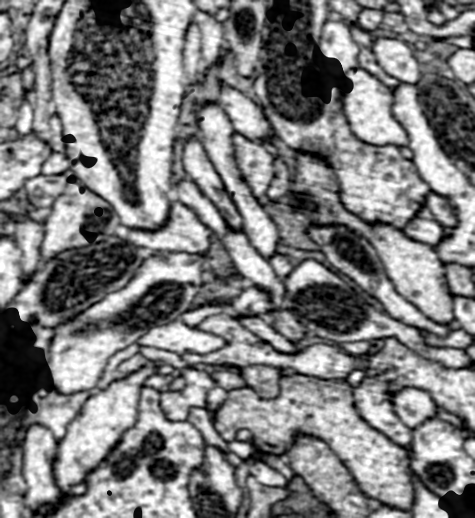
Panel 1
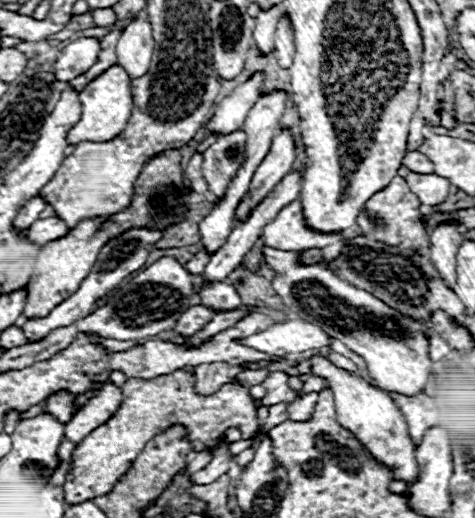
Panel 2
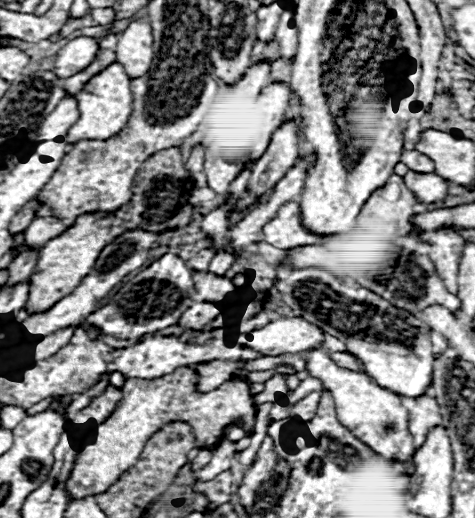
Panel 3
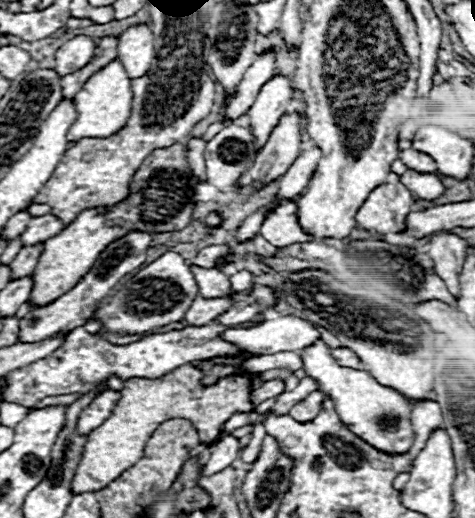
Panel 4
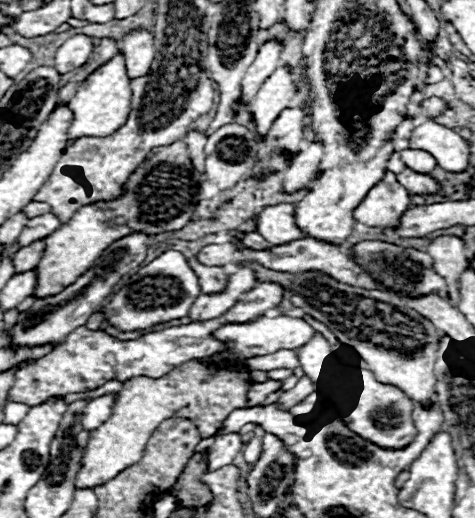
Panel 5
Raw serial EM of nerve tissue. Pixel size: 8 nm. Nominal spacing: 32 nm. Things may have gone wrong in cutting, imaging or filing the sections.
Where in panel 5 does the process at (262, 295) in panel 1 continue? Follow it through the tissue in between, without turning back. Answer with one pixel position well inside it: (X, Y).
(213, 278)

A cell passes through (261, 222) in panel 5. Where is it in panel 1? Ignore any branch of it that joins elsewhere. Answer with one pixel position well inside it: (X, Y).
(184, 233)

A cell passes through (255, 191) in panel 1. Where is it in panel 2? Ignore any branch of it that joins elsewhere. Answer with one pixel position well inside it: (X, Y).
(222, 162)

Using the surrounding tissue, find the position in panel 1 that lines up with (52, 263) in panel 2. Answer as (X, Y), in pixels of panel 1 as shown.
(422, 263)

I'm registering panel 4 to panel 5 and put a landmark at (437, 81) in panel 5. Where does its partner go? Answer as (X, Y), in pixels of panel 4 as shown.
(437, 81)

